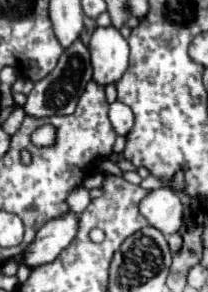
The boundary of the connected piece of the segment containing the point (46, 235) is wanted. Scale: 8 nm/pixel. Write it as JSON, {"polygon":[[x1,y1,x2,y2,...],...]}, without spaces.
{"polygon":[[65,212,59,218,49,220,35,236,31,246,25,250,23,262,31,268,39,264,53,262,61,250,65,250,79,232,79,216,75,212]]}

